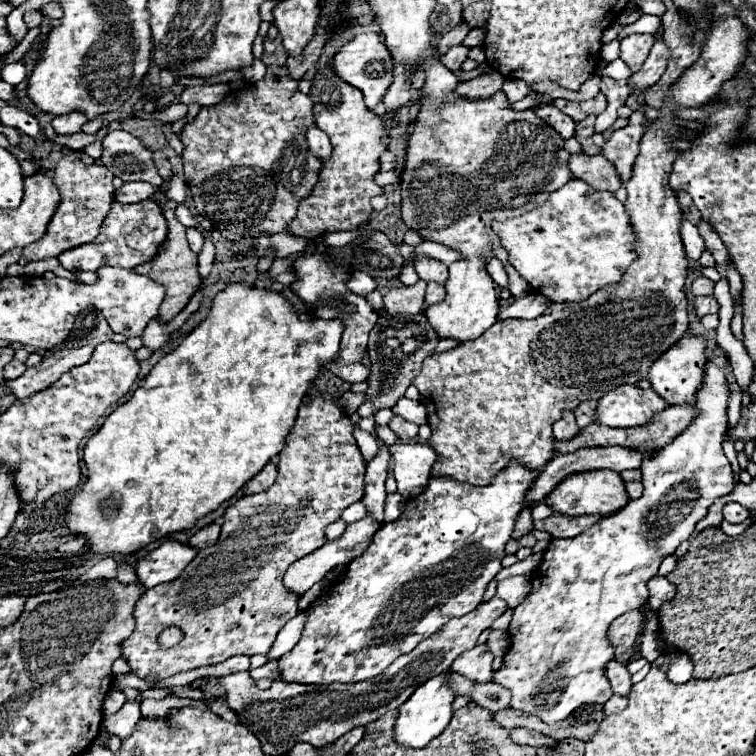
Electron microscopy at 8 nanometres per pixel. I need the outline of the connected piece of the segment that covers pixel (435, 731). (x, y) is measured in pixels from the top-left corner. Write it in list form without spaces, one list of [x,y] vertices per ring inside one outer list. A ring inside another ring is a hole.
[[[446,673],[428,679],[412,693],[412,697],[404,705],[400,705],[400,717],[396,719],[396,729],[394,729],[396,741],[406,747],[416,747],[416,749],[426,747],[434,737],[438,737],[448,727],[454,713],[452,709],[454,699],[456,699],[456,693],[450,689]]]

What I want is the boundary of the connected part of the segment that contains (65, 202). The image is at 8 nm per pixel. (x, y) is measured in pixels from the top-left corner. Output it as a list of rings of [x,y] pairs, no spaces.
[[[72,151],[70,155],[62,157],[54,171],[54,183],[60,189],[62,203],[56,209],[44,237],[24,247],[24,257],[28,261],[40,261],[44,257],[58,257],[62,251],[68,251],[72,247],[92,243],[100,233],[100,225],[114,201],[112,177],[114,177],[112,171],[104,165],[84,165],[80,161],[78,151]]]

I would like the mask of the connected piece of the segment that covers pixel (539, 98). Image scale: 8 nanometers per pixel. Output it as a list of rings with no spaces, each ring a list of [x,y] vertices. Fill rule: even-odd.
[[[531,93],[524,99],[511,103],[509,107],[517,111],[525,110],[527,108],[535,108],[536,106],[540,105],[543,102],[543,99],[546,97],[547,95],[544,94]]]

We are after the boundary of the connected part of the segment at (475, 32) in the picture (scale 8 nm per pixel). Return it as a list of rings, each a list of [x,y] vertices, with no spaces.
[[[472,29],[462,43],[466,47],[478,47],[478,45],[482,45],[484,43],[484,29]]]

